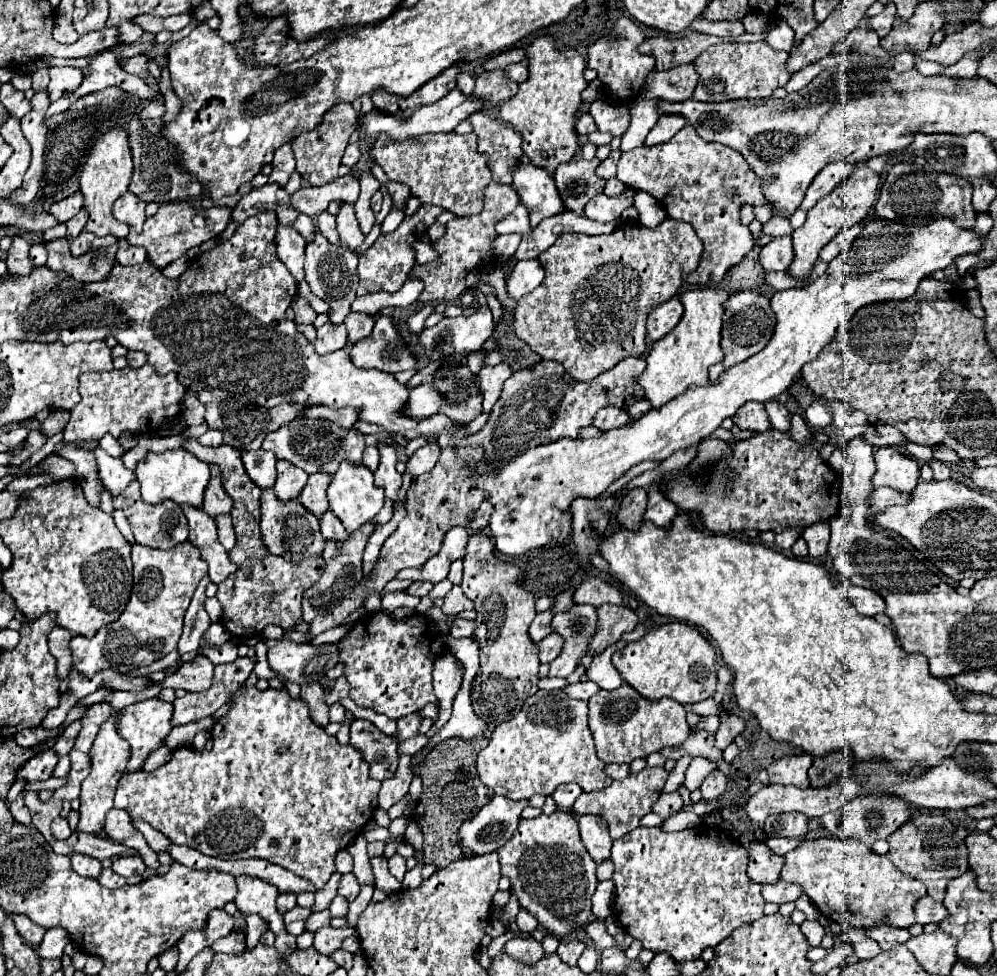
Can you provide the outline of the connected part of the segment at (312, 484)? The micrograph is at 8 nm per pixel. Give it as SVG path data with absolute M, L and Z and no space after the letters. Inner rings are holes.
M325 473L309 475L309 481L299 497L299 503L319 519L323 513L329 511L329 503L327 503L329 481L331 481L331 475L325 475Z

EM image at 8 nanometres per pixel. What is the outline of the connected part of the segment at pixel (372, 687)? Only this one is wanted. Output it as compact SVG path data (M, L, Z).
M375 611L367 613L365 617L359 619L359 623L353 623L349 631L335 643L339 651L339 661L345 665L343 675L349 681L351 693L349 697L359 705L359 707L369 707L381 715L387 715L389 719L399 719L409 713L421 711L427 703L439 705L439 699L433 693L431 685L431 673L433 673L433 663L447 651L447 645L443 641L443 635L433 619L429 619L423 613L415 613L407 619L393 621L387 611Z

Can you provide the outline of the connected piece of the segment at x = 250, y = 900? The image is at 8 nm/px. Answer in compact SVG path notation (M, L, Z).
M247 875L237 877L237 895L235 895L237 909L243 913L261 915L269 923L269 929L277 935L275 947L283 955L289 955L297 945L295 945L295 937L287 935L283 929L285 927L283 915L275 907L277 897L279 897L277 887L265 883L257 877L247 877Z

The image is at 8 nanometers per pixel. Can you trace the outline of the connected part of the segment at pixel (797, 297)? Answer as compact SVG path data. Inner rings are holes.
M937 219L927 227L905 227L905 225L893 225L887 221L871 221L861 231L861 237L853 243L853 249L847 249L841 257L833 259L829 263L829 269L823 277L815 279L805 289L785 289L773 295L771 307L777 317L777 327L771 337L771 341L765 345L763 351L749 357L747 361L733 365L729 371L725 371L719 379L719 383L709 385L691 385L685 395L675 397L661 409L651 409L645 413L635 425L623 425L619 429L607 431L597 439L585 439L585 441L573 441L573 439L561 439L549 445L539 445L537 449L529 449L523 455L517 455L515 461L509 461L497 471L489 471L487 475L481 475L477 479L477 485L485 491L489 491L491 503L495 507L491 515L491 533L495 539L495 549L507 557L519 557L527 553L529 549L545 547L545 545L557 545L563 543L571 535L571 501L577 497L595 499L599 497L613 481L617 481L623 473L627 473L633 465L645 461L645 459L667 459L679 449L687 449L695 443L699 443L703 437L711 435L723 419L733 417L739 407L743 407L747 401L767 403L789 389L793 379L799 375L801 367L809 361L813 361L825 345L833 339L837 327L845 321L849 321L857 309L869 303L879 301L891 301L891 299L909 299L919 281L923 277L929 277L931 273L945 269L953 263L955 257L965 253L977 253L981 249L981 241L975 235L975 231L957 229L953 221L949 219Z

